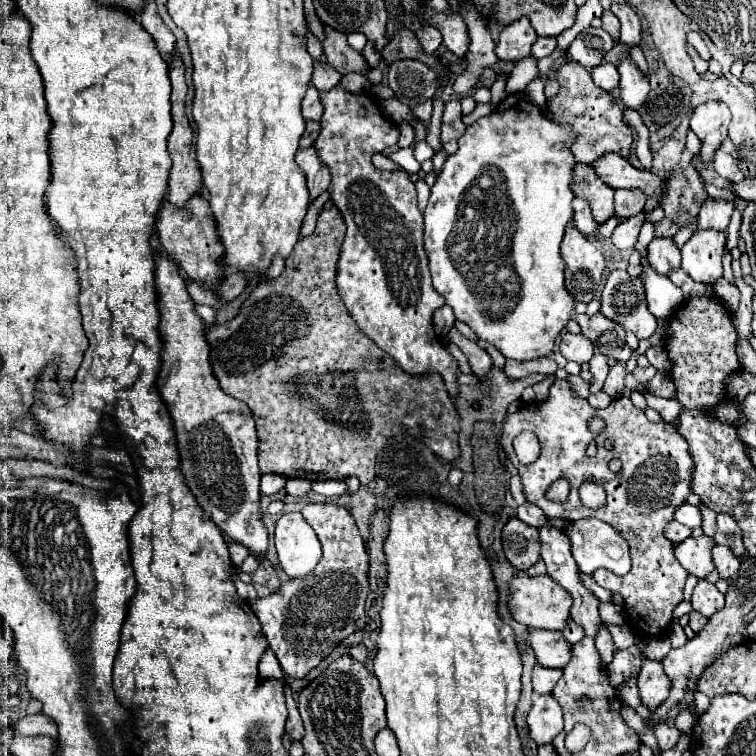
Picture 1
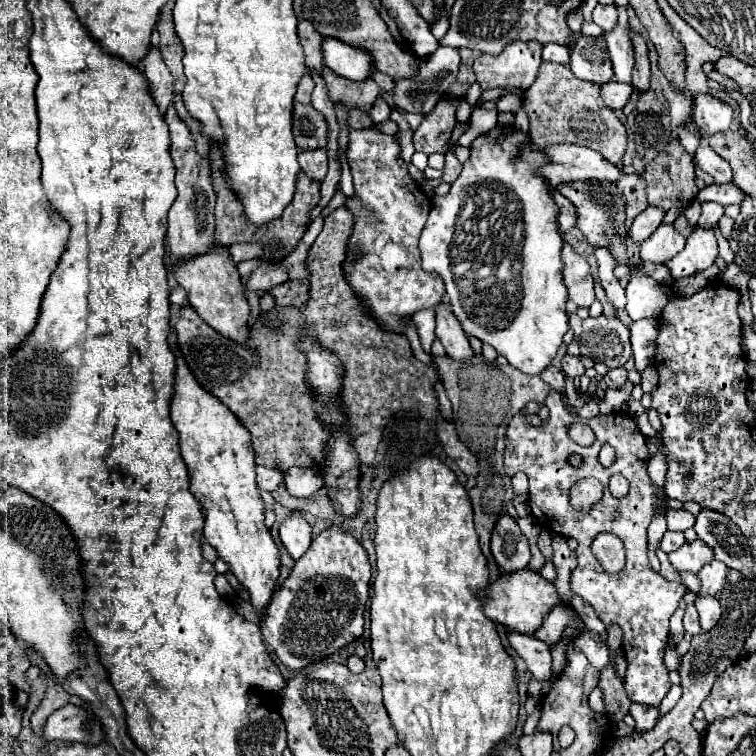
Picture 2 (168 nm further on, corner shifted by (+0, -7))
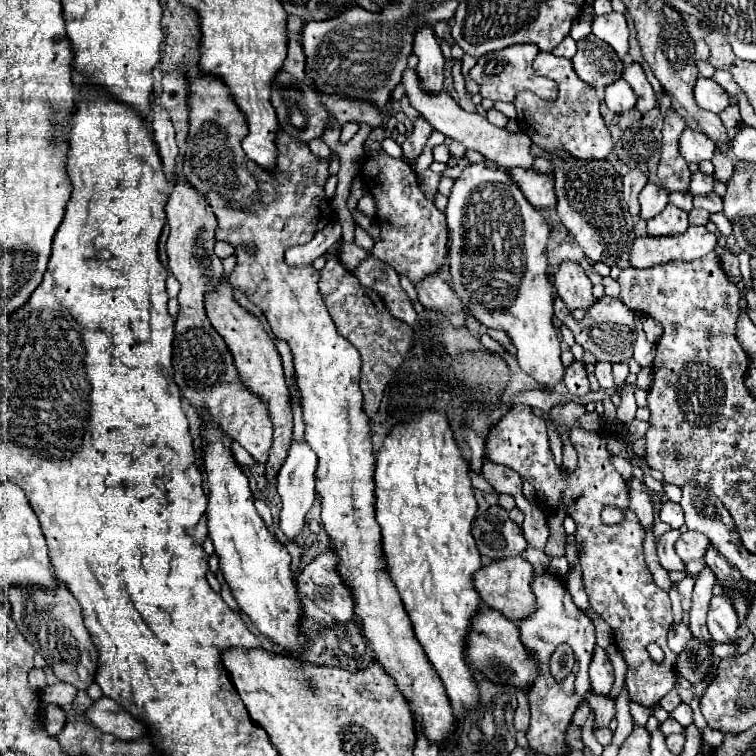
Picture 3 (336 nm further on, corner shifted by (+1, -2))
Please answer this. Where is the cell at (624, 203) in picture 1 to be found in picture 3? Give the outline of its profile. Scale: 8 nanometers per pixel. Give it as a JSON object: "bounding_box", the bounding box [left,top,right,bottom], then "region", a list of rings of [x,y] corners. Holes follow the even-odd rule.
{"bounding_box":[623,169,647,215],"region":[[[631,169],[627,175],[623,175],[623,191],[627,193],[627,205],[629,205],[631,215],[639,213],[637,197],[645,185],[647,185],[647,177],[639,169]]]}

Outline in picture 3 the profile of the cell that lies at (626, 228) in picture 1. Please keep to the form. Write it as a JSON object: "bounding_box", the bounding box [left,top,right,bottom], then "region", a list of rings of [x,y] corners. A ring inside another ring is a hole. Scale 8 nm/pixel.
{"bounding_box":[639,183,667,221],"region":[[[647,183],[639,195],[639,203],[641,203],[641,213],[639,213],[641,219],[649,221],[667,207],[667,193],[655,183]]]}

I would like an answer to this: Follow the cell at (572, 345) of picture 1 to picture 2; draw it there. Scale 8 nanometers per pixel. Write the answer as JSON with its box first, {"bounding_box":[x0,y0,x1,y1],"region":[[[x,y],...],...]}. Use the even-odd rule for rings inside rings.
{"bounding_box":[562,354,584,378],"region":[[[566,354],[564,358],[562,358],[562,370],[564,370],[564,374],[568,376],[568,378],[580,378],[582,374],[584,374],[584,366],[582,366],[582,362],[580,362],[580,358],[578,356],[570,356],[570,354]]]}

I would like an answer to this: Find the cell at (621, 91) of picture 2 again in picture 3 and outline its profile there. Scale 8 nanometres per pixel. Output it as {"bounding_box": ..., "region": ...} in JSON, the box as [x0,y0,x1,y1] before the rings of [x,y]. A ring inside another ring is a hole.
{"bounding_box":[605,79,637,113],"region":[[[619,79],[611,85],[607,85],[607,89],[605,89],[605,105],[613,113],[625,113],[625,111],[633,109],[635,101],[637,101],[637,97],[625,79]]]}

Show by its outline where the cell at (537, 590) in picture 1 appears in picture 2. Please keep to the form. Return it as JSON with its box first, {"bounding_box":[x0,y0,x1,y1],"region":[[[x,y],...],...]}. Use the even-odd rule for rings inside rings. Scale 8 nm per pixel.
{"bounding_box":[476,568,560,634],"region":[[[524,568],[510,574],[500,574],[498,580],[490,582],[484,590],[478,590],[476,596],[484,602],[484,614],[492,618],[496,624],[506,626],[508,630],[518,630],[522,634],[530,634],[542,624],[542,616],[552,610],[552,606],[560,600],[552,582],[544,580],[538,572]]]}

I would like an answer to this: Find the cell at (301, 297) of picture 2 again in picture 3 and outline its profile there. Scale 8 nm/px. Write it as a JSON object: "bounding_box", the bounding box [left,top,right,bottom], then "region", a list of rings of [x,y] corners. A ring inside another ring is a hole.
{"bounding_box":[183,73,455,743],"region":[[[199,73],[187,91],[191,127],[183,175],[209,199],[219,221],[215,239],[235,247],[237,265],[229,275],[229,283],[247,293],[247,297],[263,309],[273,335],[287,341],[293,353],[305,419],[305,441],[319,457],[317,493],[323,505],[321,519],[325,531],[331,535],[331,545],[339,553],[339,575],[347,579],[353,591],[355,615],[361,619],[375,659],[395,679],[399,691],[409,701],[417,729],[423,729],[429,741],[439,743],[445,739],[453,743],[455,717],[445,687],[417,643],[401,597],[385,573],[381,531],[375,521],[371,425],[363,411],[363,395],[359,389],[359,351],[337,333],[317,289],[319,271],[311,265],[301,269],[289,267],[283,261],[287,247],[305,245],[319,229],[333,221],[331,203],[323,191],[329,177],[329,161],[315,157],[307,143],[279,131],[277,171],[269,173],[249,161],[241,149],[247,123],[229,89],[215,75]]]}

